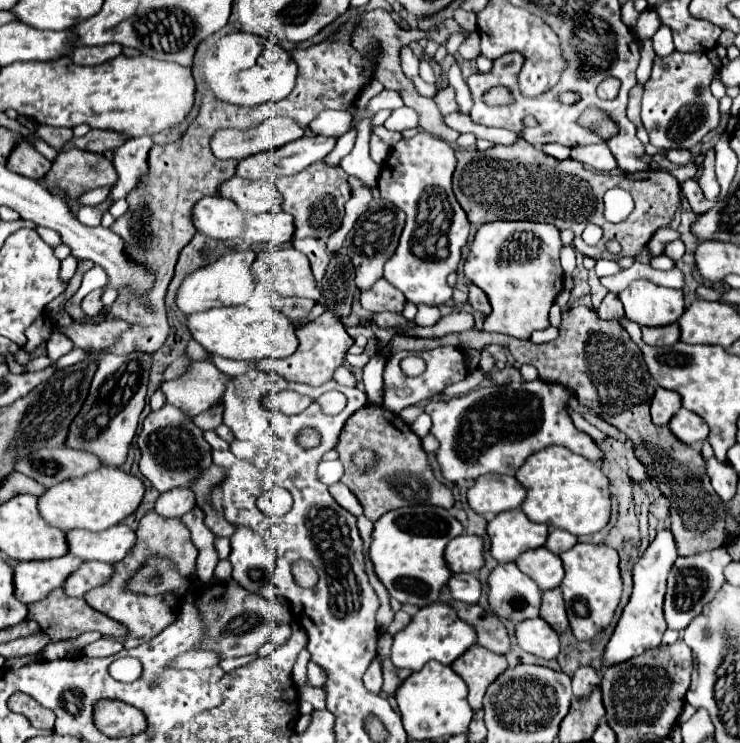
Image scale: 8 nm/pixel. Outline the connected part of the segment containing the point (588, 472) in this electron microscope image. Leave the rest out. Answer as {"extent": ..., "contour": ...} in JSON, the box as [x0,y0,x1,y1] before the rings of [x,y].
{"extent":[515,446,611,536],"contour":[[[547,446],[527,458],[515,476],[527,490],[527,498],[521,504],[527,518],[547,524],[549,528],[567,530],[575,536],[595,534],[607,526],[611,516],[609,478],[587,458],[563,446]]]}

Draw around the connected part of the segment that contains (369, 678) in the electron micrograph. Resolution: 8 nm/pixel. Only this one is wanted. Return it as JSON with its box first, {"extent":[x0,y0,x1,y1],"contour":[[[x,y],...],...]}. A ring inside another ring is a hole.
{"extent":[363,658,383,694],"contour":[[[375,658],[363,676],[363,682],[366,689],[372,693],[378,694],[381,691],[383,677],[380,661]]]}

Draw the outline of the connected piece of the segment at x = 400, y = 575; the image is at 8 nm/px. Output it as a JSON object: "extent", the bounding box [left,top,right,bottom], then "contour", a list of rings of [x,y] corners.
{"extent":[369,506,461,606],"contour":[[[441,506],[397,508],[383,514],[375,522],[369,556],[375,564],[377,576],[389,588],[391,598],[397,598],[401,604],[415,606],[427,606],[437,602],[441,588],[453,576],[443,554],[445,546],[461,534],[461,522]]]}

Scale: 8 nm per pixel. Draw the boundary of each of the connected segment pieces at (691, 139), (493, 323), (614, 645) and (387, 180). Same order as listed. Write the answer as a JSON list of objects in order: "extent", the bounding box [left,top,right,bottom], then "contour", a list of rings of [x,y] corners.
[{"extent":[641,50,719,148],"contour":[[[675,50],[669,56],[653,58],[653,74],[643,86],[645,92],[641,100],[641,120],[655,148],[693,148],[707,132],[717,128],[719,100],[709,90],[715,74],[717,66],[711,64],[707,54],[685,54]]]},{"extent":[465,222,563,340],"contour":[[[489,222],[479,226],[475,240],[471,244],[469,258],[465,260],[465,276],[477,284],[487,296],[493,306],[493,312],[485,318],[487,332],[503,332],[519,340],[529,340],[531,332],[543,330],[549,326],[549,308],[553,306],[557,294],[563,290],[563,268],[559,264],[561,252],[561,238],[559,230],[551,224],[537,224],[537,222]]]},{"extent":[603,530,677,668],"contour":[[[661,530],[633,568],[633,580],[635,580],[633,594],[631,594],[627,606],[623,608],[623,614],[621,614],[621,618],[619,618],[615,630],[613,630],[613,636],[611,636],[609,644],[605,646],[603,668],[627,662],[629,658],[639,656],[645,650],[657,648],[661,644],[661,636],[667,630],[667,624],[665,624],[665,618],[663,618],[665,582],[667,582],[667,574],[669,574],[675,560],[677,560],[675,540],[671,538],[669,530]]]},{"extent":[377,132,471,306],"contour":[[[419,132],[417,136],[413,136],[409,140],[399,140],[391,148],[389,158],[377,180],[381,198],[393,202],[407,214],[407,224],[399,238],[399,246],[393,252],[393,256],[385,262],[383,278],[387,282],[391,282],[395,288],[399,288],[405,294],[405,298],[413,304],[443,306],[453,296],[453,288],[447,284],[447,276],[457,270],[457,264],[461,260],[461,248],[467,244],[469,228],[471,228],[467,214],[455,200],[453,188],[451,188],[453,170],[455,170],[455,152],[453,152],[451,144],[441,138],[431,136],[427,132]]]}]

